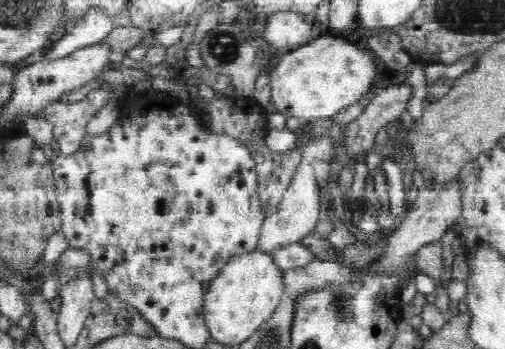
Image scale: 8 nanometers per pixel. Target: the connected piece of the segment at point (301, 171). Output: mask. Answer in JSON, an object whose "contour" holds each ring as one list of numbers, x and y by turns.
{"contour":[[324,130,318,138,305,140,302,149,301,163,298,165,296,174,292,182,286,188,282,196,278,210,265,215,256,242,255,250,269,253,275,248,298,243,302,238,314,232,316,222,318,222,319,204,322,201,322,192,327,184,328,166,331,163,333,151,335,149,332,138]]}

